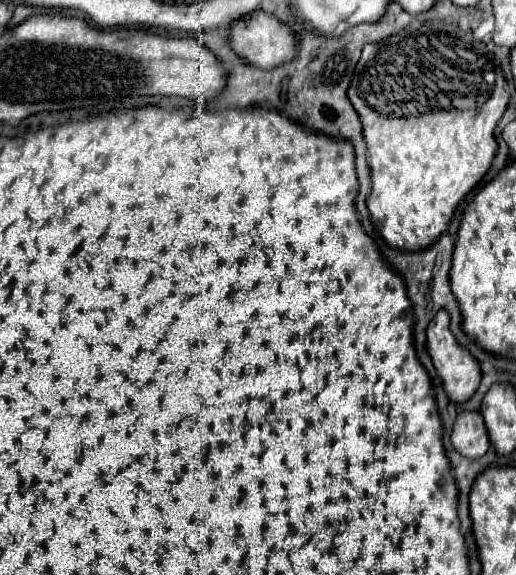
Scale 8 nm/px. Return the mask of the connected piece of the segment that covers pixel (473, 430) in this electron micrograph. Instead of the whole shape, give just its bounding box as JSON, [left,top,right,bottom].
[451,412,489,458]

